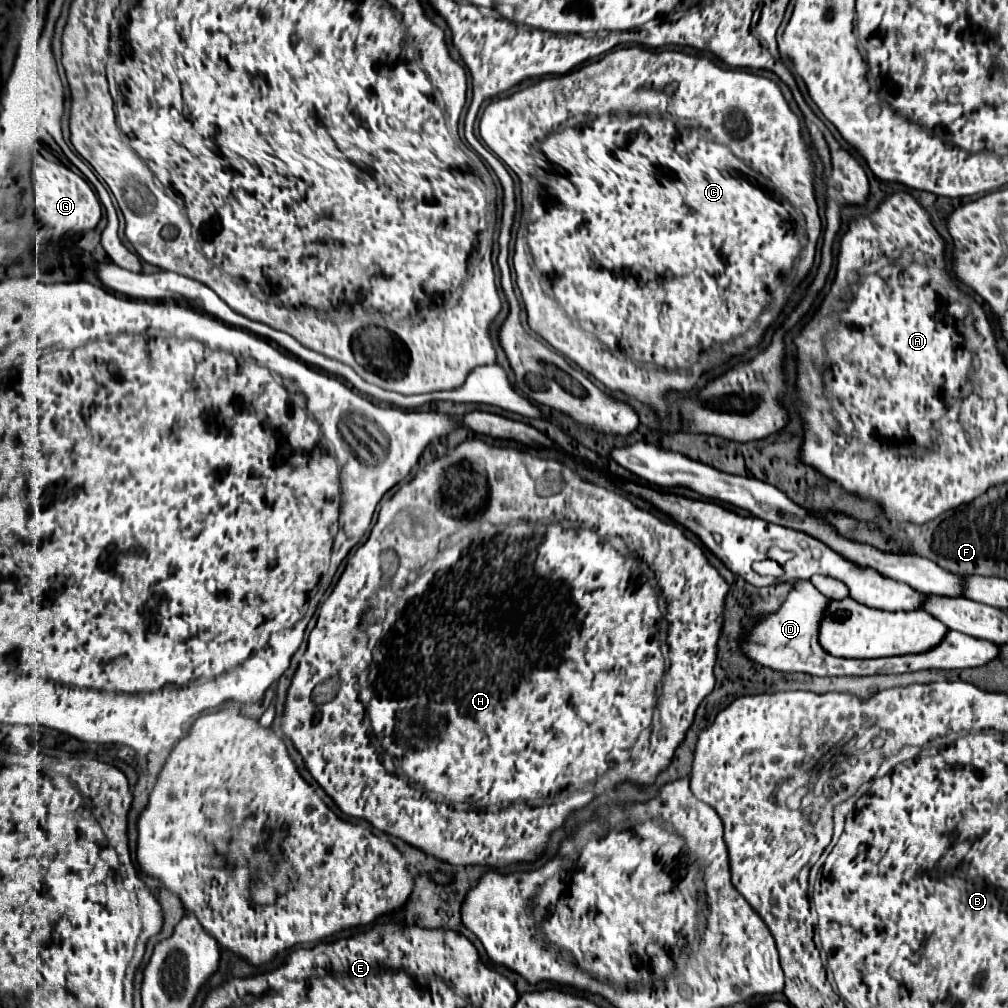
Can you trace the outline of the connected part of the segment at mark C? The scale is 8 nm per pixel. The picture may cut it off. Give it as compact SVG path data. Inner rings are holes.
M632 46L632 48L624 48L624 50L614 50L614 52L610 52L610 54L606 54L602 60L598 60L598 62L590 62L590 64L584 64L584 66L580 66L578 70L572 70L572 72L568 72L568 74L564 74L564 76L554 76L554 78L544 78L544 80L540 80L540 82L536 82L534 86L528 86L528 88L524 88L524 90L520 90L520 92L516 92L516 94L512 94L512 96L508 96L508 98L496 98L496 100L492 100L488 106L486 106L486 110L482 112L482 118L480 118L480 136L482 136L482 140L488 144L488 148L504 162L504 164L508 164L516 174L518 174L518 178L520 178L521 188L528 187L530 179L525 178L524 176L520 177L520 174L530 174L530 178L536 178L538 182L540 182L540 198L538 198L538 202L532 203L525 203L523 202L523 192L522 192L522 221L520 229L527 227L528 234L526 234L526 242L528 242L528 248L530 248L530 252L526 250L526 252L516 252L516 256L514 256L514 270L516 270L516 286L518 286L518 290L520 290L520 296L522 296L522 304L524 304L524 308L526 308L526 312L528 312L528 326L534 330L534 332L538 332L556 352L560 352L560 354L564 354L570 362L574 362L576 366L580 366L584 372L588 372L588 374L592 374L596 380L600 380L608 390L622 390L622 392L626 392L626 394L630 394L630 396L634 396L634 398L638 398L640 402L646 402L646 404L652 404L656 410L658 410L658 416L666 416L668 412L666 412L666 404L662 402L662 398L664 398L664 394L668 392L668 390L688 390L688 388L692 388L694 384L696 384L696 380L700 378L700 374L702 372L706 372L706 370L710 370L712 366L716 366L716 364L720 364L720 362L724 362L726 358L733 357L735 355L742 355L744 354L749 348L758 345L760 340L762 340L765 331L767 328L774 322L774 320L778 317L778 315L783 311L784 306L786 304L787 299L792 294L795 286L795 280L798 279L798 282L802 280L802 276L809 272L815 257L816 252L816 245L817 241L821 235L821 220L818 214L818 206L816 206L816 200L814 200L814 190L812 190L812 158L810 158L810 152L808 152L808 146L806 146L806 142L802 140L802 122L800 122L800 118L788 108L788 104L786 104L786 100L784 100L784 96L782 96L782 92L780 92L780 88L772 82L772 80L768 80L768 78L764 78L764 76L756 76L756 74L750 74L750 72L744 72L744 70L724 70L724 68L720 68L720 66L716 66L710 58L706 58L706 56L692 56L692 54L684 54L684 52L660 52L660 54L656 54L656 52L650 52L650 50L644 50L644 48L640 48L640 46ZM640 88L644 88L644 90L648 90L648 94L656 94L656 98L660 98L660 110L652 110L652 113L659 113L659 114L644 114L644 112L640 112L640 114L630 114L636 116L618 116L618 114L614 114L614 102L616 100L626 100L628 102L628 94L630 92L634 92L634 90L640 90ZM678 102L704 102L704 104L694 104L692 108L694 110L686 110L686 104L682 106L682 104L678 104ZM688 124L692 124L692 126L696 126L696 128L704 128L704 130L688 130ZM750 166L752 166L752 170L757 172L762 178L758 178L758 176L752 176L752 170L750 170ZM792 206L796 206L802 214L804 214L804 226L806 226L806 242L802 244L798 238L796 238L796 218L790 218L790 216L786 216L788 212L790 214L794 214L792 212ZM536 270L540 270L540 276L546 276L546 278L550 278L549 286L552 287L552 292L554 293L554 298L558 300L558 304L566 310L566 314L570 316L570 318L578 318L578 320L586 320L586 318L590 318L592 322L594 322L594 326L602 326L604 330L610 330L612 334L614 334L614 338L618 340L618 346L614 348L614 350L610 350L606 344L602 344L594 334L590 334L590 332L586 332L582 326L578 326L578 324L574 324L566 314L564 314L564 310L560 310L560 306L556 306L556 300L550 296L550 294L546 294L544 292L544 288L542 288L542 280L540 280L540 276L538 276L538 272Z

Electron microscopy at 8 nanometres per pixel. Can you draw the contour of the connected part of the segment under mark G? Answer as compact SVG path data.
M34 150L32 176L34 176L34 192L36 192L36 214L40 216L40 222L44 226L62 232L88 232L100 224L102 202L96 190L92 190L90 182L82 174L72 172L64 164L50 162L38 150Z

